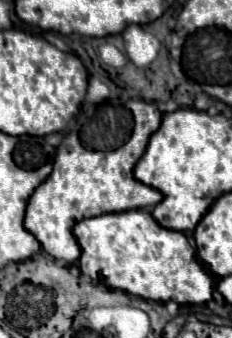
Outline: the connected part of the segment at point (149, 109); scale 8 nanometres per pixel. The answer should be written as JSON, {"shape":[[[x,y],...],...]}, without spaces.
{"shape":[[[128,100],[128,102],[102,102],[102,104],[84,104],[82,110],[68,122],[64,140],[56,148],[54,170],[52,174],[34,190],[28,200],[24,228],[34,234],[40,242],[42,250],[50,254],[54,260],[62,260],[66,264],[74,264],[80,256],[80,248],[76,248],[76,238],[72,228],[76,222],[84,218],[94,218],[110,212],[126,212],[126,210],[148,210],[162,200],[162,194],[142,182],[138,182],[132,174],[134,164],[144,154],[148,146],[148,138],[160,126],[162,112],[156,104],[144,100]]]}

